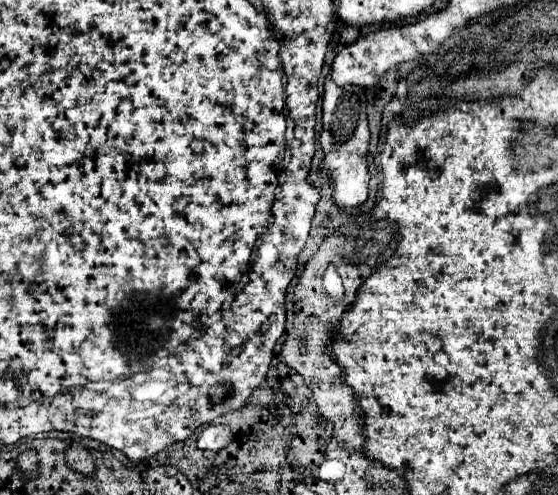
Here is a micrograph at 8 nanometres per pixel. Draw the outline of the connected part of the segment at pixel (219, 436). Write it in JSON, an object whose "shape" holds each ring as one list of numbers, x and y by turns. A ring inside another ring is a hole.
{"shape":[[207,425,197,437,197,447,207,451,219,451,229,441,231,441,231,431,227,425]]}

